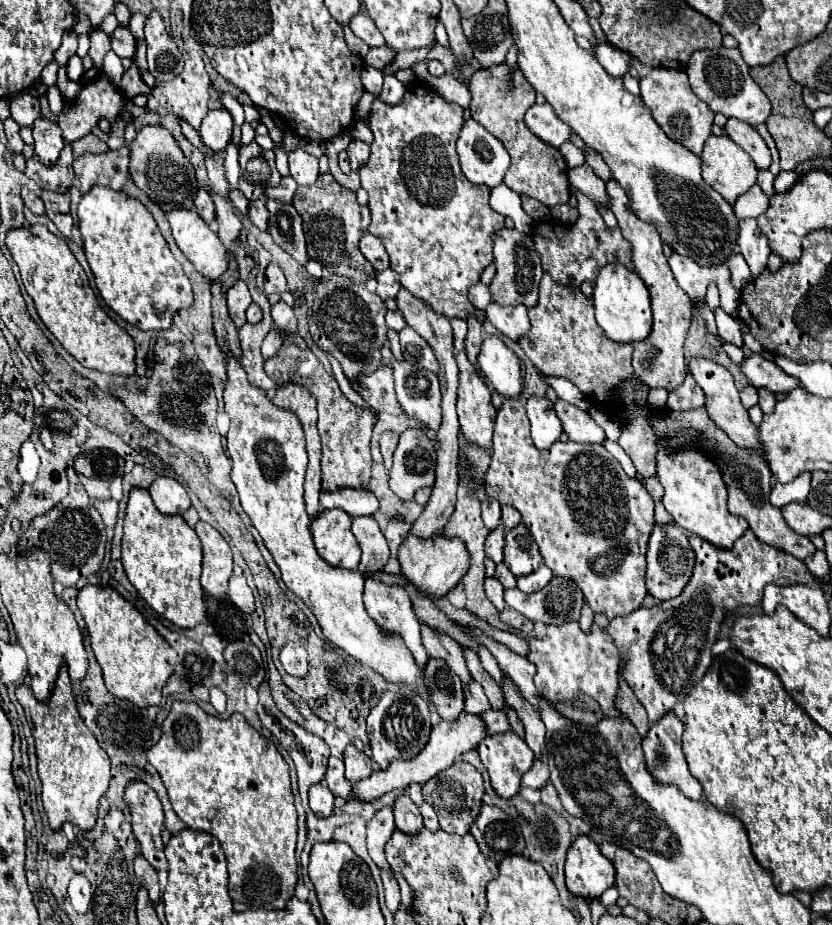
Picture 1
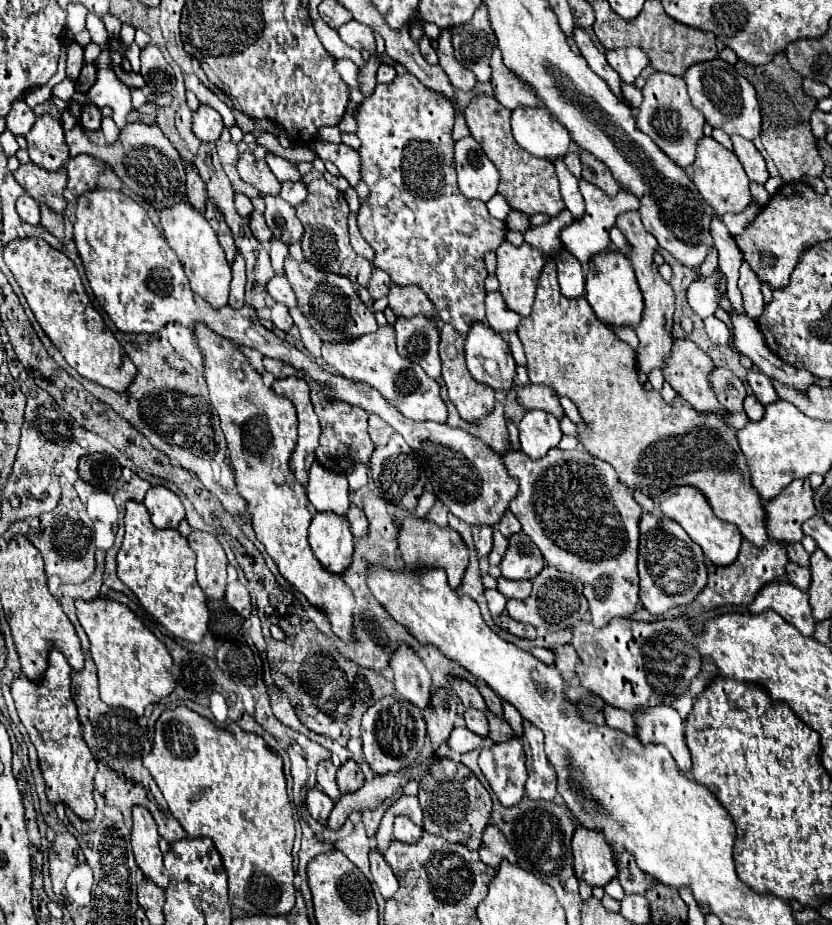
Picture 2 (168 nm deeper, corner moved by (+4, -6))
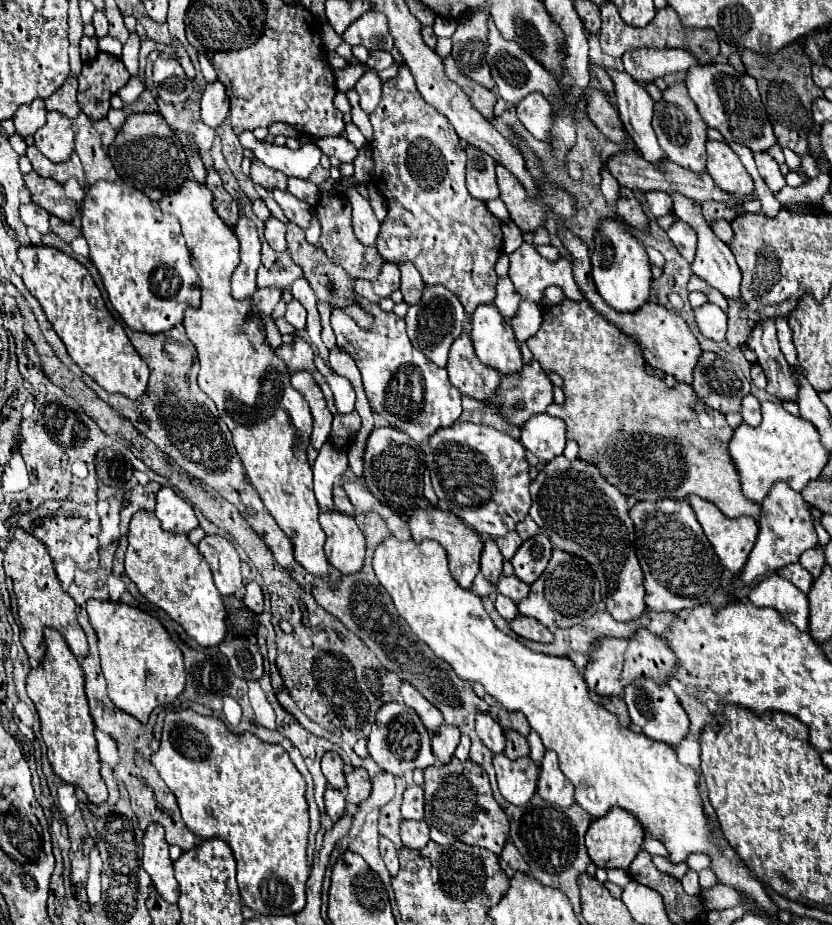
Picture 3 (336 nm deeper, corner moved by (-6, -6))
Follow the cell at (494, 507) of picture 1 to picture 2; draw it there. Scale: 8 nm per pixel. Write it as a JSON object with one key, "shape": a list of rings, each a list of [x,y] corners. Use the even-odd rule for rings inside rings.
{"shape":[[[476,525],[472,527],[472,535],[474,535],[474,547],[478,553],[480,561],[486,561],[492,549],[492,529],[486,529],[486,525]]]}

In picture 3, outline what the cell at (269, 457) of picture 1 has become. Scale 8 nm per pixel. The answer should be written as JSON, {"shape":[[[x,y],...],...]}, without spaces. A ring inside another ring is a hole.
{"shape":[[[184,181],[170,197],[160,201],[166,215],[174,215],[182,225],[182,235],[192,253],[192,267],[200,279],[200,309],[184,313],[184,329],[200,359],[198,385],[214,399],[220,419],[232,431],[232,441],[244,471],[258,491],[262,503],[288,535],[296,561],[314,577],[328,579],[330,563],[324,555],[324,531],[318,523],[318,501],[312,489],[312,467],[306,459],[312,415],[306,399],[290,385],[290,371],[268,347],[262,329],[246,323],[252,299],[236,301],[230,291],[230,277],[238,265],[238,239],[212,209],[212,193],[206,185]]]}

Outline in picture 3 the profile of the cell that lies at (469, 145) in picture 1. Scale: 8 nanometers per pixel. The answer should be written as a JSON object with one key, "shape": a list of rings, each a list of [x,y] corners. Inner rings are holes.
{"shape":[[[474,145],[466,147],[468,163],[466,163],[466,187],[472,197],[490,201],[500,197],[500,189],[496,183],[496,161],[488,157],[488,153],[480,153]]]}

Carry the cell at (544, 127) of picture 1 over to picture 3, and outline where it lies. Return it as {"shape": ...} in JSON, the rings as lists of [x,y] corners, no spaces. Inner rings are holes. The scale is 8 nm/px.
{"shape":[[[530,93],[518,103],[518,119],[522,125],[540,141],[550,141],[552,129],[552,105],[544,99],[542,93]]]}

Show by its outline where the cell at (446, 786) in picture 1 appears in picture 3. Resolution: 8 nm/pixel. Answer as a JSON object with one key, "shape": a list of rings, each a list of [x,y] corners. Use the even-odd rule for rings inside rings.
{"shape":[[[452,757],[448,765],[434,763],[428,769],[424,769],[424,779],[426,779],[424,821],[430,827],[430,839],[440,845],[462,841],[468,845],[490,849],[494,855],[500,855],[506,843],[508,817],[492,795],[488,773],[484,773],[484,769],[480,769],[480,765],[476,765],[472,759],[458,761],[456,757]]]}

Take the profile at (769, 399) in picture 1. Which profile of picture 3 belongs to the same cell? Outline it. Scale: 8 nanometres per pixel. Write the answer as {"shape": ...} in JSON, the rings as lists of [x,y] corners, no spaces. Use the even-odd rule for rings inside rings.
{"shape":[[[746,395],[742,399],[742,417],[744,417],[744,423],[748,425],[760,425],[762,421],[762,413],[760,413],[760,401],[754,397],[754,395]]]}

